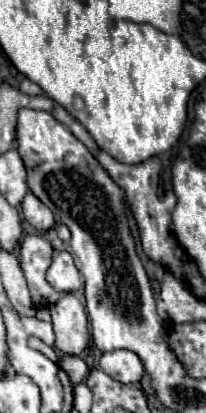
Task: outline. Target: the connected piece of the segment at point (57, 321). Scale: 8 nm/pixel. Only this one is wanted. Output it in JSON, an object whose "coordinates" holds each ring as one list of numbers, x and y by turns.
{"coordinates":[[65,293,55,305,49,307,57,349,63,355,81,355,89,343,89,321,83,303]]}

